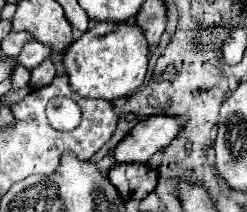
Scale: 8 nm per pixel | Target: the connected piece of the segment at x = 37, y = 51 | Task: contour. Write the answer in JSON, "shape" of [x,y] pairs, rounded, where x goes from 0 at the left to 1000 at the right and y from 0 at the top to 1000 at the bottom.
{"shape":[[[113,189],[65,283],[73,283],[81,302],[97,302],[105,321],[138,330],[170,283],[194,274],[194,255],[202,255],[202,236],[194,236],[178,208],[162,208],[162,198],[146,198],[146,189]]]}

